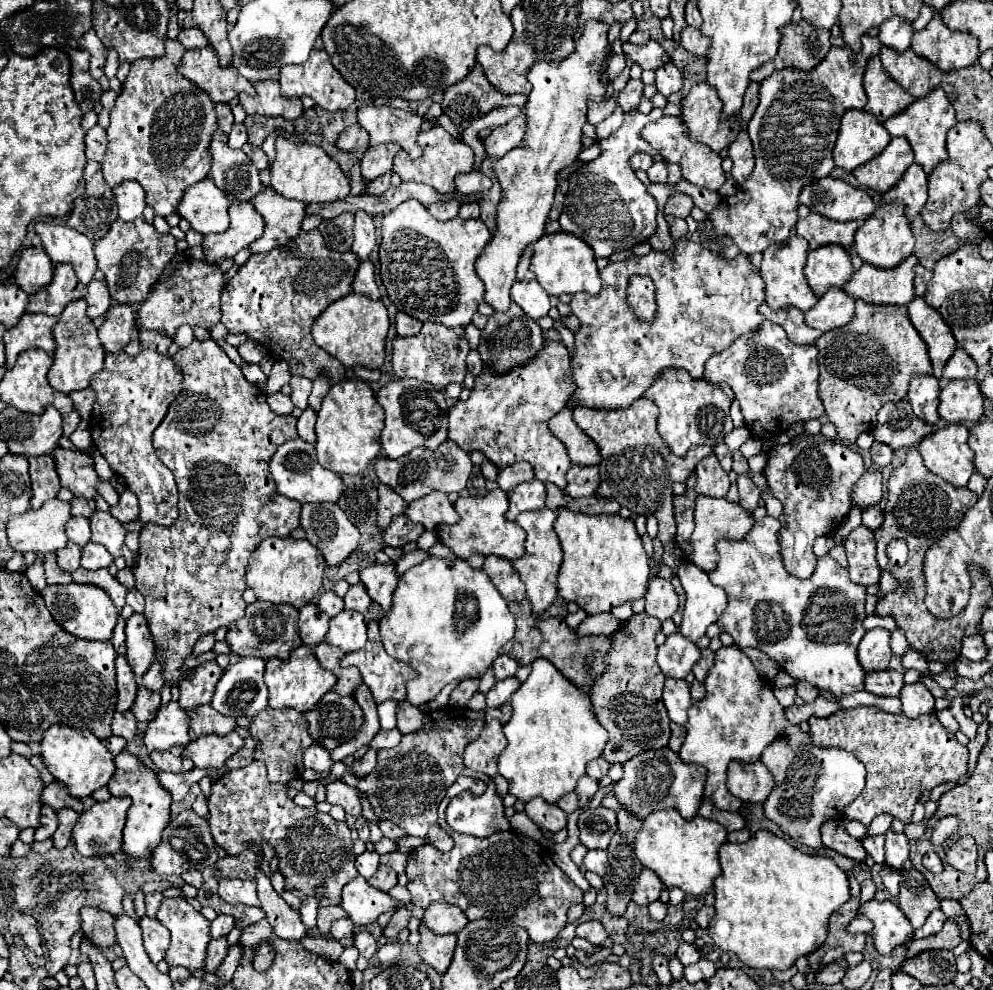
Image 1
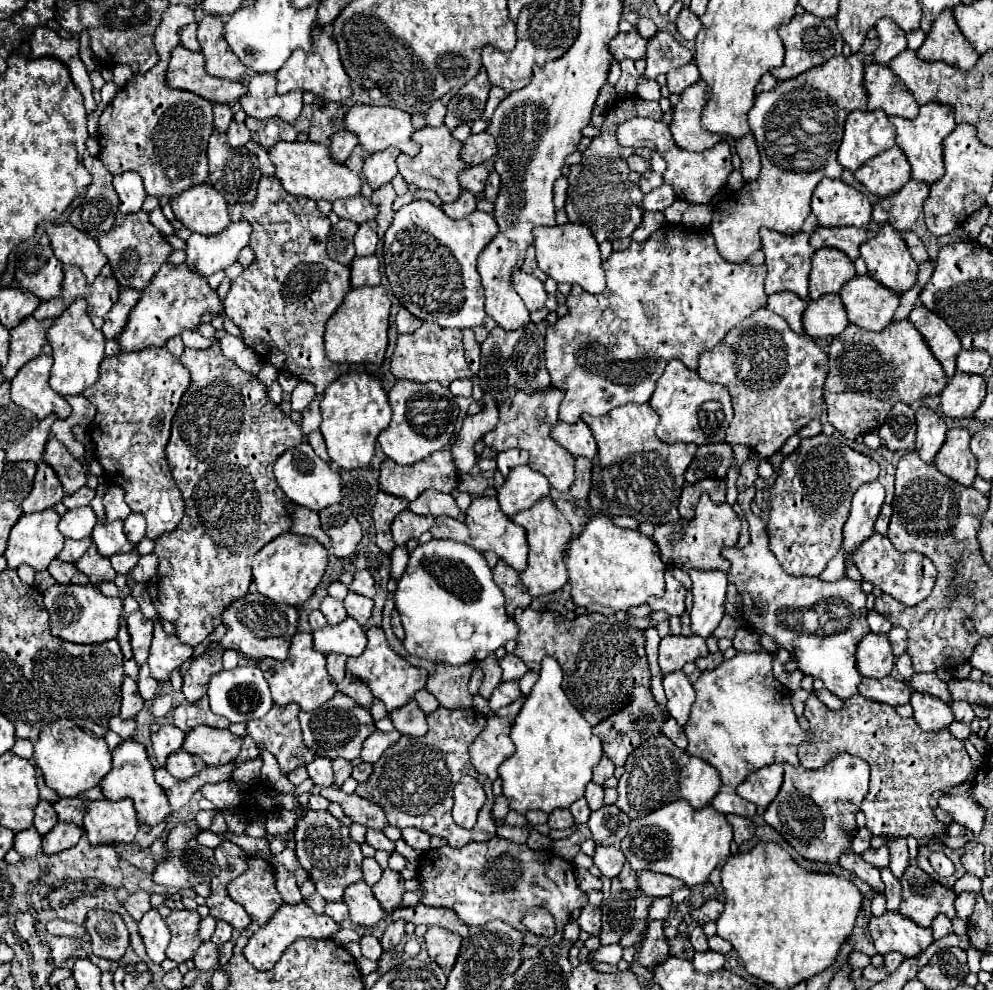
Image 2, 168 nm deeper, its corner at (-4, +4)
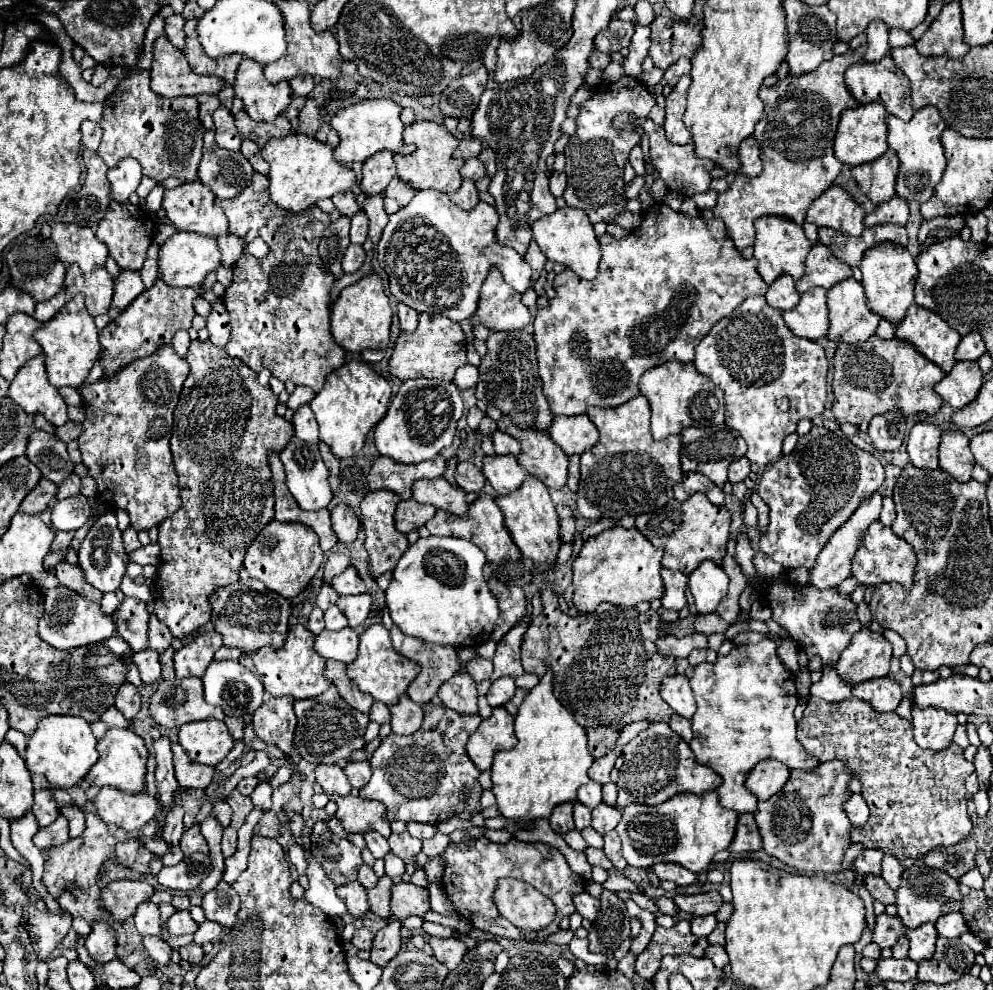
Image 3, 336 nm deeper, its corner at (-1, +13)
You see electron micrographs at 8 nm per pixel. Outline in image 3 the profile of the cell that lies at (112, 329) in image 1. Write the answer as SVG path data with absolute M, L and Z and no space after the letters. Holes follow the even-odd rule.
M121 271L115 277L115 295L109 309L109 317L119 317L131 305L131 301L143 293L143 289L145 285L141 281L139 271Z

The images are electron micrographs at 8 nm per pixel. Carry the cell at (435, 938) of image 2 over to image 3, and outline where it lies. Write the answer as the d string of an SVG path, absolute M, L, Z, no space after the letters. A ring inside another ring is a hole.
M431 937L429 943L431 943L433 955L437 957L437 961L441 961L447 969L455 969L463 961L463 955L467 953L465 943L457 937L449 937L449 939Z

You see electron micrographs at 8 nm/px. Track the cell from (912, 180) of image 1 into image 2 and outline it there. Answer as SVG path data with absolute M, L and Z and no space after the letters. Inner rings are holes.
M912 178L902 190L886 198L880 198L878 204L874 204L872 220L876 224L884 224L888 220L900 232L910 230L910 226L916 222L916 218L922 212L922 204L928 198L928 192L930 192L930 184L916 182Z

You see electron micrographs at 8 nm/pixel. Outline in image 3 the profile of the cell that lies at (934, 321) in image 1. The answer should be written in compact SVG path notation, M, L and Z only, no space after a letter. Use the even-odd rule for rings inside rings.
M911 305L905 319L895 329L895 339L911 343L923 357L949 373L955 365L955 349L961 335L953 331L937 313Z

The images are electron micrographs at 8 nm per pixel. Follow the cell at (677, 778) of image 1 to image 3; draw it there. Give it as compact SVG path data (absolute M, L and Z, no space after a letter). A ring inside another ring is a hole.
M651 723L635 739L631 739L623 749L623 759L625 763L619 769L617 781L619 807L625 807L629 803L659 805L677 793L689 791L695 795L703 795L721 785L721 777L717 777L713 769L697 763L689 745L677 733L673 733L667 723Z

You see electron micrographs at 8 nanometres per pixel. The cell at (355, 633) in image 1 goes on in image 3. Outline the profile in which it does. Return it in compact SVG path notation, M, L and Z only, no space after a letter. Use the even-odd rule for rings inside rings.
M347 627L341 631L329 631L315 637L315 651L325 659L335 659L341 663L351 663L357 659L359 635L355 629Z

